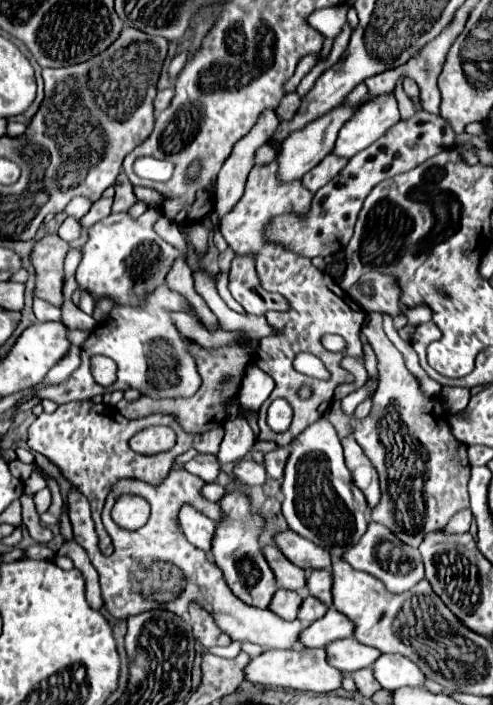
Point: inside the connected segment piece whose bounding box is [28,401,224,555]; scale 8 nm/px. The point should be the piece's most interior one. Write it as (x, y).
(89, 441)

